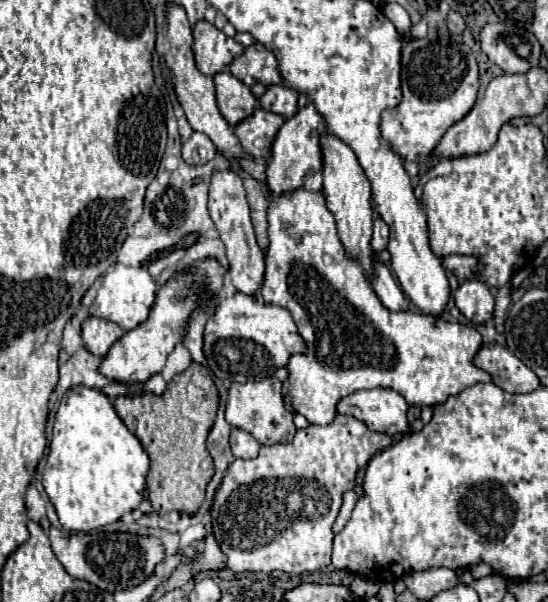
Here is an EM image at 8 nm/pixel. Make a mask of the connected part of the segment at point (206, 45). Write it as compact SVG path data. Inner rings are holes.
M198 22L194 26L196 68L202 74L214 76L226 70L232 64L232 60L238 58L242 52L244 52L242 44L238 44L234 38L228 38L210 22Z

